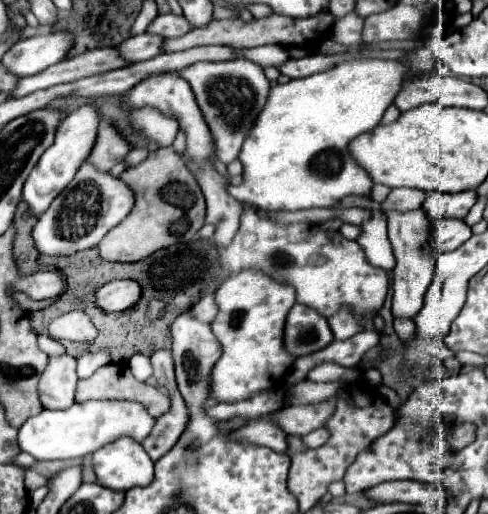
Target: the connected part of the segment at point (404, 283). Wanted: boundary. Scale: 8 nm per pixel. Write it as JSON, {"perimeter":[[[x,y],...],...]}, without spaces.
{"perimeter":[[[385,210],[389,220],[389,240],[395,254],[395,268],[393,268],[393,316],[405,316],[415,318],[417,312],[423,306],[425,290],[429,288],[429,282],[433,278],[433,266],[437,256],[433,256],[431,246],[431,232],[433,232],[433,220],[429,214],[415,210],[411,214],[397,214],[391,210]]]}

